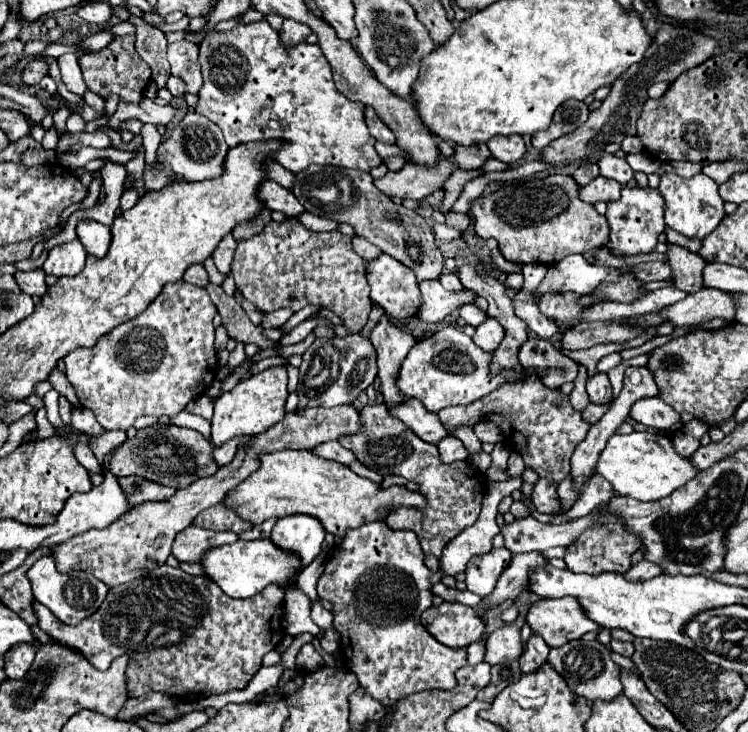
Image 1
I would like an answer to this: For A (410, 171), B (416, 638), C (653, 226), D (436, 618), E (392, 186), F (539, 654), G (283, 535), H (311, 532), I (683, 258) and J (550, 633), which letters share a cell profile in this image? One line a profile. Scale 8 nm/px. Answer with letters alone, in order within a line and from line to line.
A E
B
C
D
F
G H
I
J

